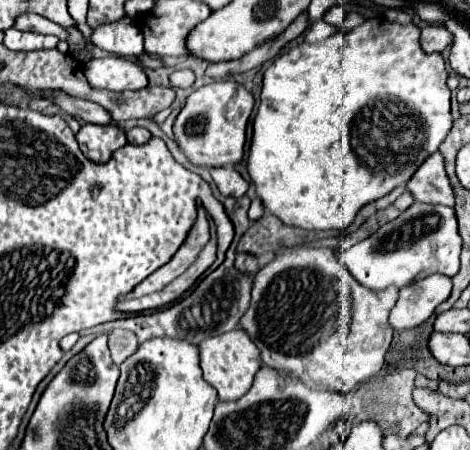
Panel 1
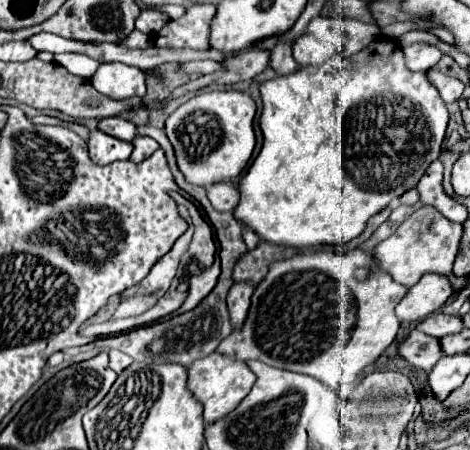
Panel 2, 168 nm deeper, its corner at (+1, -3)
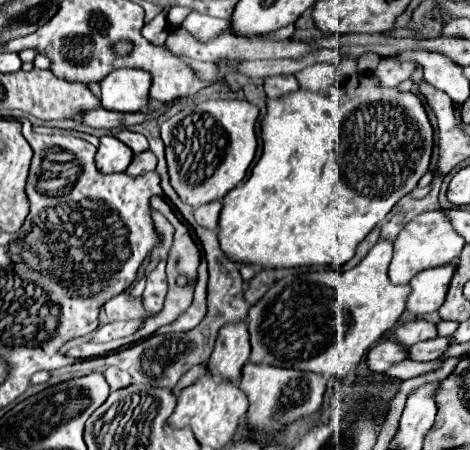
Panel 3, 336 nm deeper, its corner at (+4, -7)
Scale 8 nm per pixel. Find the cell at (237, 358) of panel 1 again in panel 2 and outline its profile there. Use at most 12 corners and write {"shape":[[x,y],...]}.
{"shape":[[213,352],[187,384],[207,424],[241,404],[255,384],[245,362]]}

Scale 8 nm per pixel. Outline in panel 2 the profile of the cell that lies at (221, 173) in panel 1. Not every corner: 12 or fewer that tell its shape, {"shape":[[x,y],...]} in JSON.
{"shape":[[221,182],[207,188],[215,210],[231,212],[239,190]]}

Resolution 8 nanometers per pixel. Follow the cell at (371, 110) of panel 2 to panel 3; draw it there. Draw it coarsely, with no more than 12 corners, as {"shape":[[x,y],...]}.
{"shape":[[372,72],[266,102],[218,240],[342,266],[428,172],[414,92]]}

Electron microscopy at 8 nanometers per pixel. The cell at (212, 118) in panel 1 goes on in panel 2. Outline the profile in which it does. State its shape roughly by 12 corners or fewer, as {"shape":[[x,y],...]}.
{"shape":[[197,94],[165,132],[189,184],[245,170],[257,144],[255,100]]}

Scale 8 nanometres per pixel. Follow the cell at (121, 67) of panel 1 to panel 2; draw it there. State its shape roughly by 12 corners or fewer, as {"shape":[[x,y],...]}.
{"shape":[[101,64],[91,78],[111,100],[145,96],[143,70]]}

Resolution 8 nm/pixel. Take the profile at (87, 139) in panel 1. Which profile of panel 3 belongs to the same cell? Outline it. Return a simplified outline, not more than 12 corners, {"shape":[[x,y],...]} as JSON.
{"shape":[[102,136],[96,168],[124,172],[134,152],[114,136]]}

